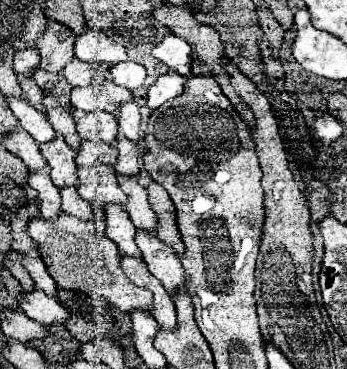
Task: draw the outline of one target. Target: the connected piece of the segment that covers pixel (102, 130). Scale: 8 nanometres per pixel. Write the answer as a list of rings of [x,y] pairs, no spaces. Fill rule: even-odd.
[[[86,112],[86,114],[78,114],[76,116],[76,130],[82,138],[98,138],[104,140],[108,144],[116,142],[116,134],[118,134],[118,122],[110,112]]]

